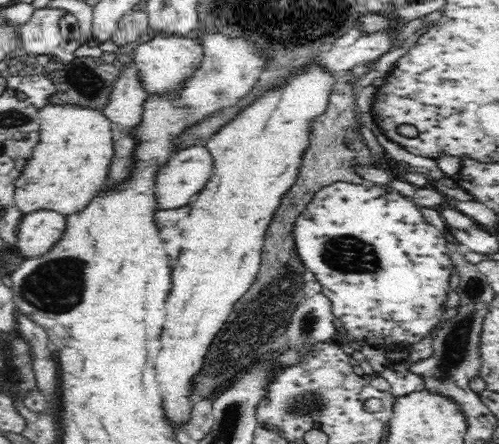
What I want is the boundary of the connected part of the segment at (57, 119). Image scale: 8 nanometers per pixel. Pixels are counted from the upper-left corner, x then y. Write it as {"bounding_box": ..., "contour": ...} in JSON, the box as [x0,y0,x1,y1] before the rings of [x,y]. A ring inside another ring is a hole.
{"bounding_box":[16,104,114,218],"contour":[[[52,104],[39,113],[42,123],[40,145],[16,174],[16,209],[23,215],[36,211],[55,211],[65,218],[79,214],[105,188],[114,155],[109,121],[101,111],[75,105]]]}

